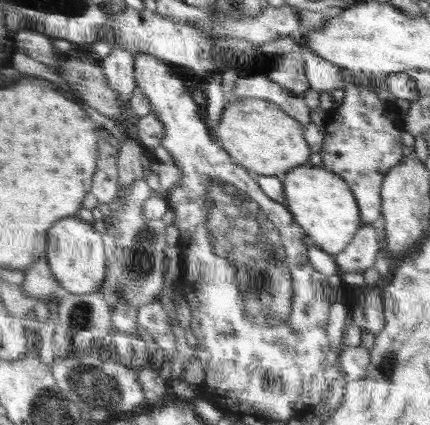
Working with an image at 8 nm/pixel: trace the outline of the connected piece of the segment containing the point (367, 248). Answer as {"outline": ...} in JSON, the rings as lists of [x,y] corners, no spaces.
{"outline":[[[362,224],[356,231],[351,245],[335,255],[340,271],[364,272],[372,267],[380,245],[376,224]]]}

